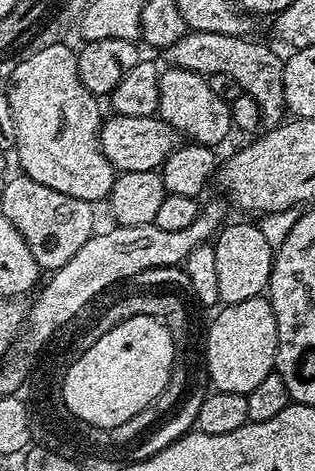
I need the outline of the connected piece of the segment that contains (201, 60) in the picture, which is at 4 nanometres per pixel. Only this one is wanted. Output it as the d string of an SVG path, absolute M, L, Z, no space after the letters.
M187 30L176 45L165 48L166 63L171 67L188 69L197 75L212 76L216 73L228 73L240 81L242 94L252 97L256 105L260 105L262 127L271 129L287 118L286 102L284 101L284 69L283 56L278 56L270 47L257 43L254 37L229 35L228 33L200 33Z

